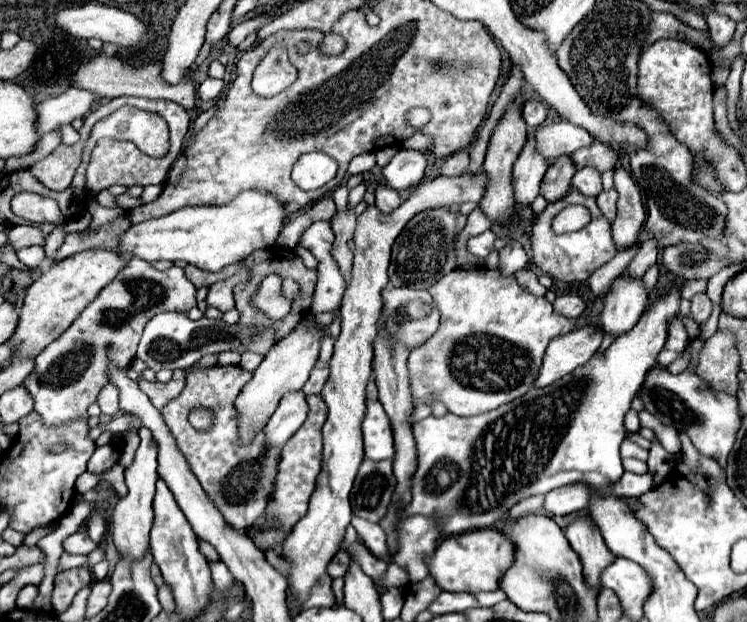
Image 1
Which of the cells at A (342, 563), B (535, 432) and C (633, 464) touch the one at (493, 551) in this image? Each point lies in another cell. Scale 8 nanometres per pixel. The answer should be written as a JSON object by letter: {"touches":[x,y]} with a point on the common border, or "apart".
{"A":"apart","B":{"touches":[466,532]},"C":"apart"}

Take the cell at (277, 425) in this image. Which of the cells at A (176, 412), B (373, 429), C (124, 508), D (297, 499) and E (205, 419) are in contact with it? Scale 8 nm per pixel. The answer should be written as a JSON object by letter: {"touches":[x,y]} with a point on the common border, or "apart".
{"A":{"touches":[267,442]},"B":"apart","C":"apart","D":{"touches":[302,423]},"E":"apart"}

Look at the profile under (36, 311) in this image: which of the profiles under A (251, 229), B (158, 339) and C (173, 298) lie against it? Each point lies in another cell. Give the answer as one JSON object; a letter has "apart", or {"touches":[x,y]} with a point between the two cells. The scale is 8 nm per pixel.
{"A":{"touches":[122,254]},"B":"apart","C":{"touches":[83,309]}}

